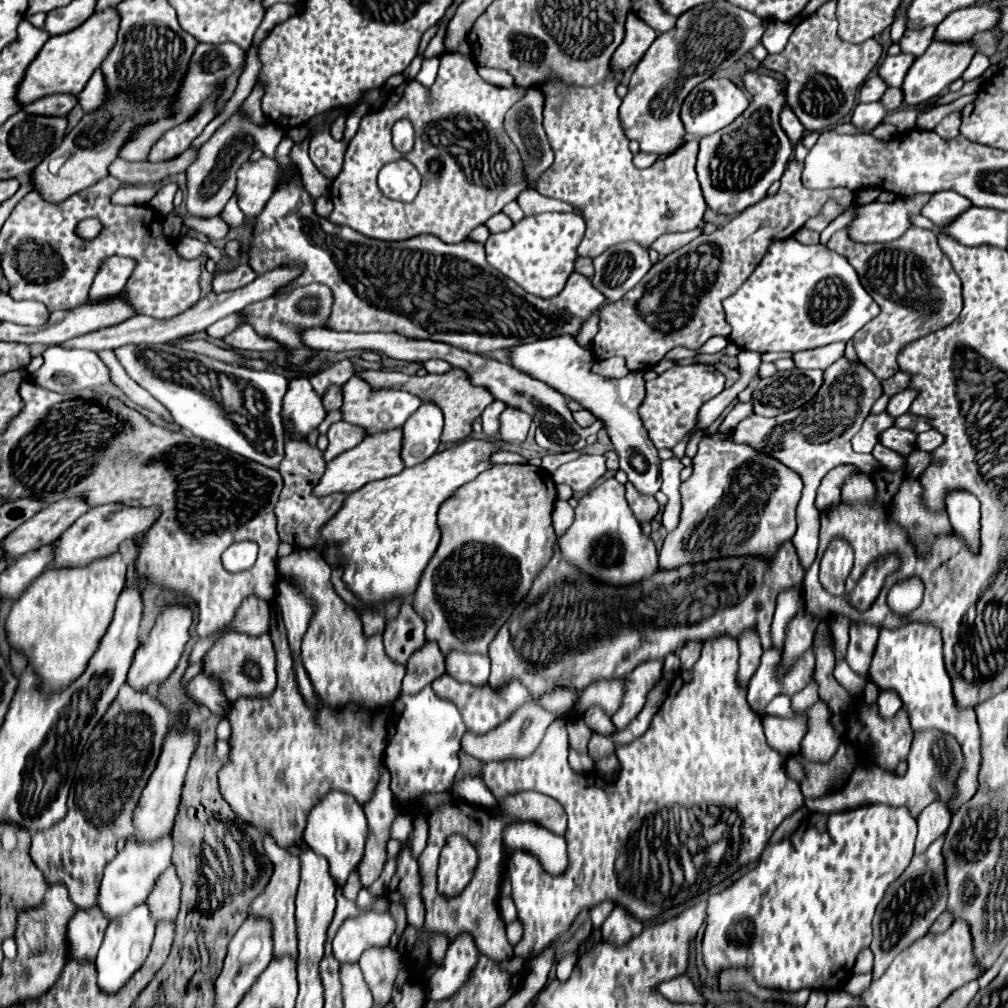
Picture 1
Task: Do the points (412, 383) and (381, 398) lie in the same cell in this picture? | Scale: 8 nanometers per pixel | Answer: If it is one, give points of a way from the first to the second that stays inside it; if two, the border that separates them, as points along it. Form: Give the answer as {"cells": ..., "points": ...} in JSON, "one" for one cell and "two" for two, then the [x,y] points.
{"cells":"two","points":[[359,376],[377,389],[399,388],[409,391],[409,393],[419,397],[422,402]]}

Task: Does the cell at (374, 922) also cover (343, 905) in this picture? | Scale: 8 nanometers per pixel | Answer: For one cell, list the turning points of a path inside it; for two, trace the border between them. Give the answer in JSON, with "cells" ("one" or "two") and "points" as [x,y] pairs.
{"cells":"two","points":[[331,945],[345,919],[359,917],[366,912]]}

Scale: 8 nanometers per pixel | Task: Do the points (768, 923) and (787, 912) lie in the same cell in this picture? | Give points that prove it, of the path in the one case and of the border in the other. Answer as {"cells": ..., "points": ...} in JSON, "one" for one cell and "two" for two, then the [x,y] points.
{"cells":"one","points":[[778,921]]}

